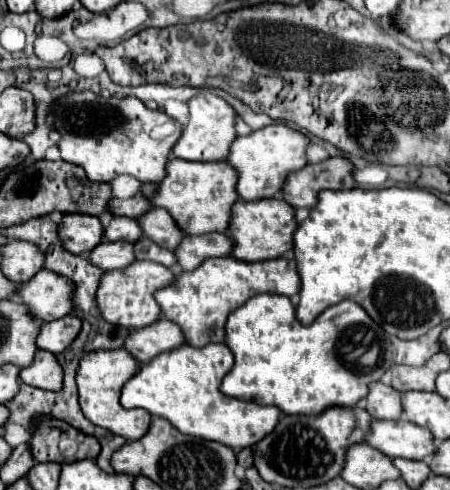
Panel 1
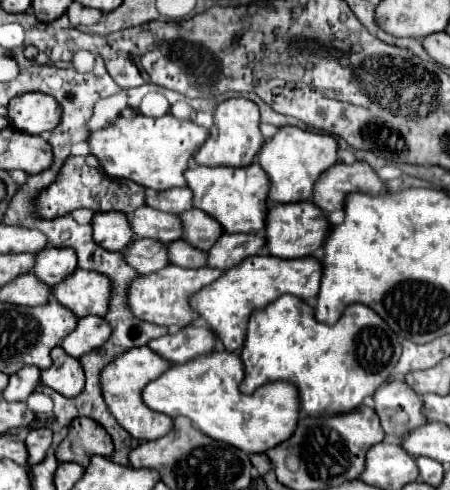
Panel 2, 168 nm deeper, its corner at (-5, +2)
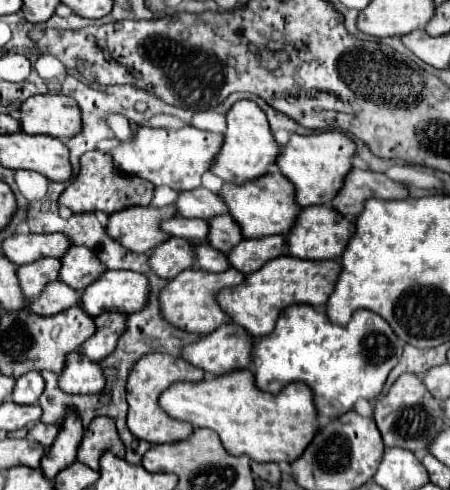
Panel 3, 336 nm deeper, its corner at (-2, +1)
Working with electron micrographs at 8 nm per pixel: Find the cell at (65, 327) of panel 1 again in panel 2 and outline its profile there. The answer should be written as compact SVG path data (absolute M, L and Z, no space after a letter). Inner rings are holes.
M85 316L85 318L79 318L73 332L65 336L65 340L61 342L61 348L69 356L81 358L83 354L99 348L109 338L109 334L111 334L111 328L103 318Z

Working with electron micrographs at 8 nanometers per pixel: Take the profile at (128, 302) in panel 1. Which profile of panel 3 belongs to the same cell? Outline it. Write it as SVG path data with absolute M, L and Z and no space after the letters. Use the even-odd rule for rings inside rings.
M188 269L188 271L180 273L178 277L174 277L168 283L168 287L160 293L162 315L166 317L168 323L172 323L172 325L176 325L188 333L208 335L208 333L216 331L220 325L230 323L230 317L220 309L220 305L216 301L220 289L240 285L244 281L244 277L246 275L236 271L236 269L228 269L224 273L210 273L204 269Z

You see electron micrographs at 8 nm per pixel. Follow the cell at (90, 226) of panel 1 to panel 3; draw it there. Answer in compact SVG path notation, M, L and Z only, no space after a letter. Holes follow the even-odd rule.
M174 203L166 207L128 207L110 215L110 223L106 227L108 235L120 241L126 249L134 253L148 253L160 243L168 241L168 233L160 229L160 221L168 217L176 217Z

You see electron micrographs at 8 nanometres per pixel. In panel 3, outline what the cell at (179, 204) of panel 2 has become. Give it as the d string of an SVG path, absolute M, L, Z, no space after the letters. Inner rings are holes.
M206 187L180 193L176 209L182 217L200 217L200 219L228 213L228 209L224 209L224 201L220 201L220 195L212 193Z

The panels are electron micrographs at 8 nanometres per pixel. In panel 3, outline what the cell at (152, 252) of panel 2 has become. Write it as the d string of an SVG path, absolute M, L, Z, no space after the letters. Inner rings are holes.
M170 237L166 243L158 245L152 255L150 255L150 265L152 269L166 279L176 277L184 269L196 267L196 257L194 257L194 245L180 239L180 237Z

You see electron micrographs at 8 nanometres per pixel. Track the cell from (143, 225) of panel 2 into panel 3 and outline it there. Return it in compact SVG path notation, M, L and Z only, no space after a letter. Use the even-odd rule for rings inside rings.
M174 217L162 223L162 229L174 237L188 239L194 245L204 245L208 243L208 221L204 219L184 219L184 217Z

